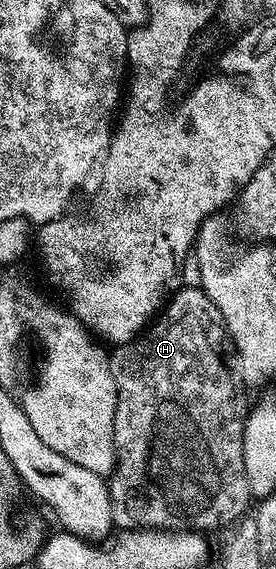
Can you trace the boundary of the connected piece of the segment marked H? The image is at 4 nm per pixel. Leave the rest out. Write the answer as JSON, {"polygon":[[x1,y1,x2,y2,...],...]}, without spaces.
{"polygon":[[181,286,172,293,154,322,149,323,143,332,137,334,127,344,118,344,111,349,112,377,116,383,114,410,116,471,110,477,108,490,112,500,113,522,117,529,205,530,204,528,216,528,220,523,231,525,247,513,244,511,248,508,248,500,253,499,248,485,248,467,244,461,244,423,248,421,250,403,248,404,247,398,244,397,243,390,236,385,231,370,224,365,224,344,226,348,226,329,218,306,214,306,214,302,204,293,203,288]]}

